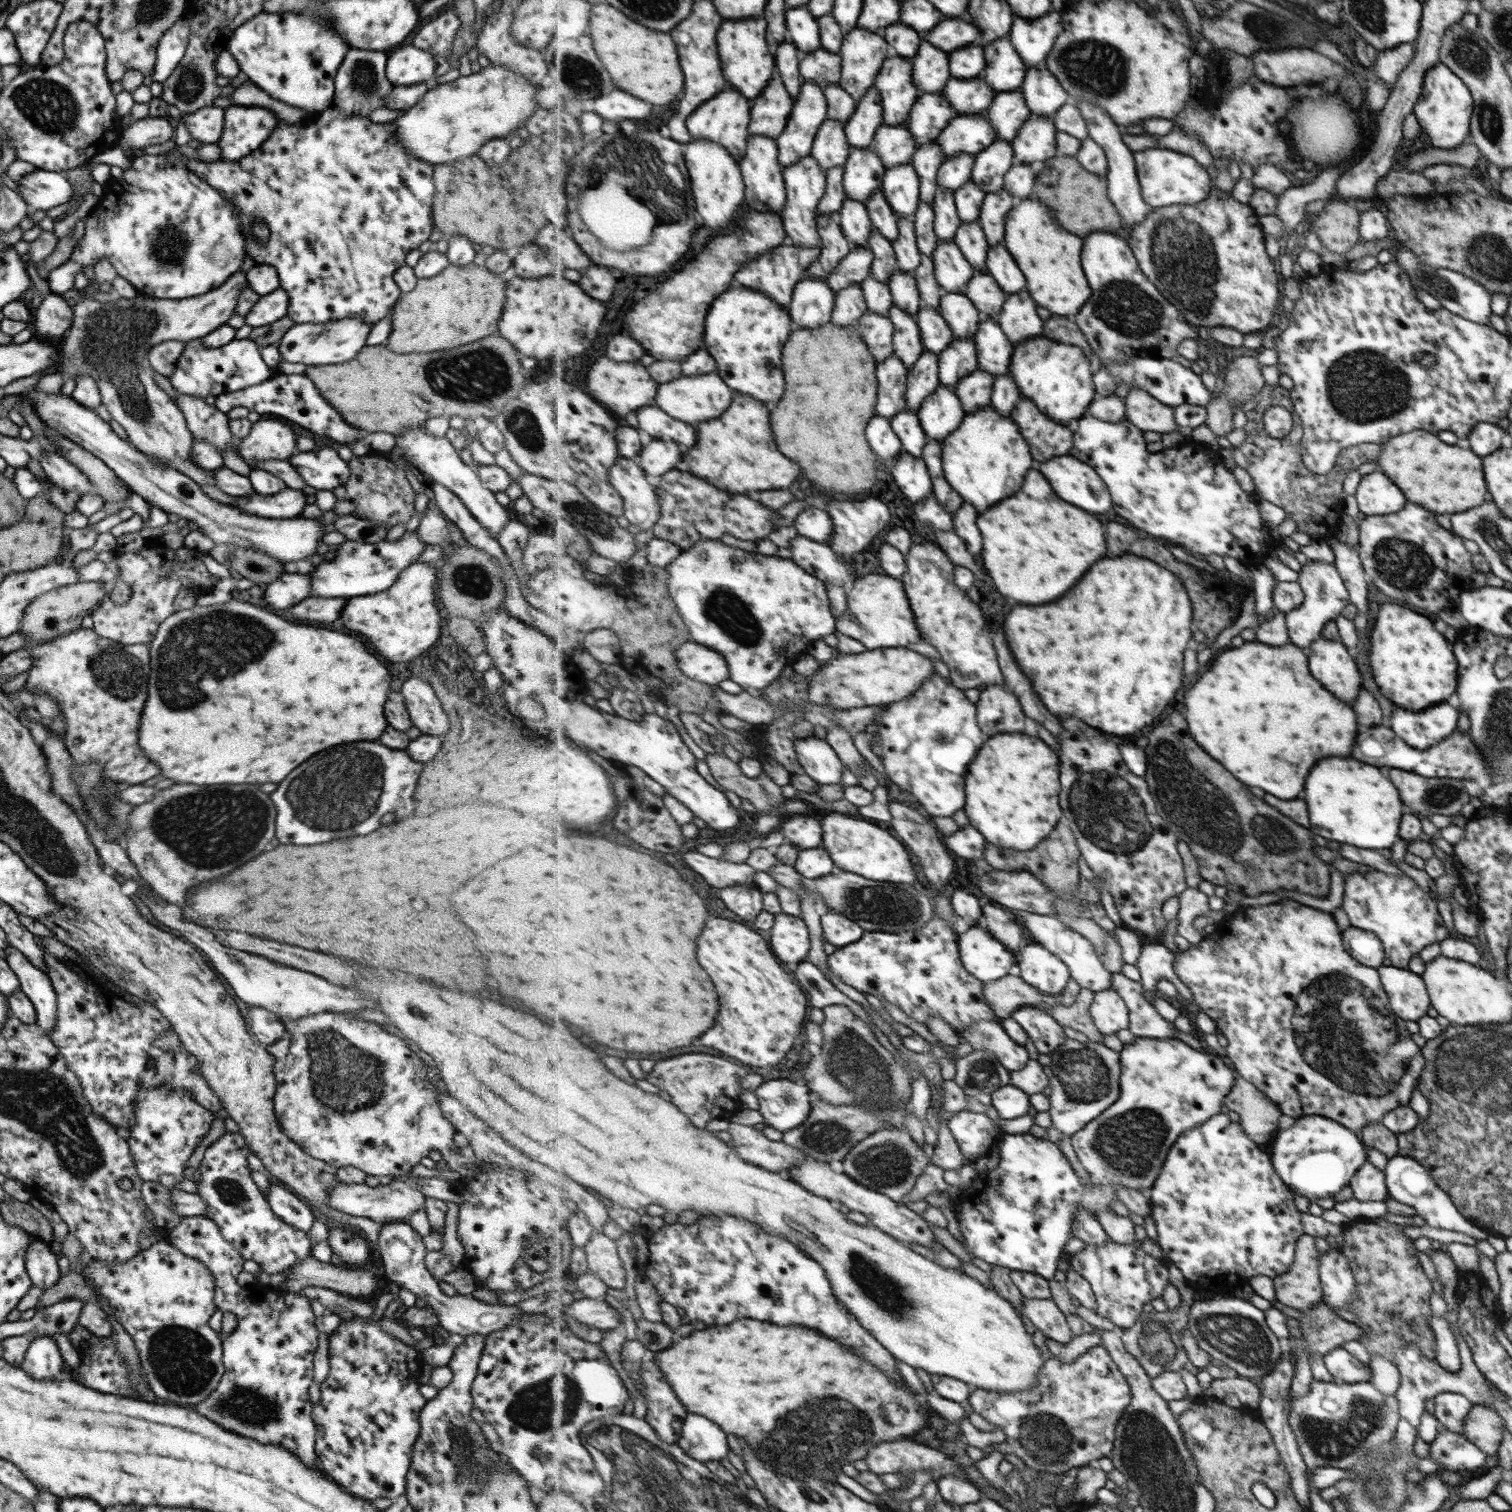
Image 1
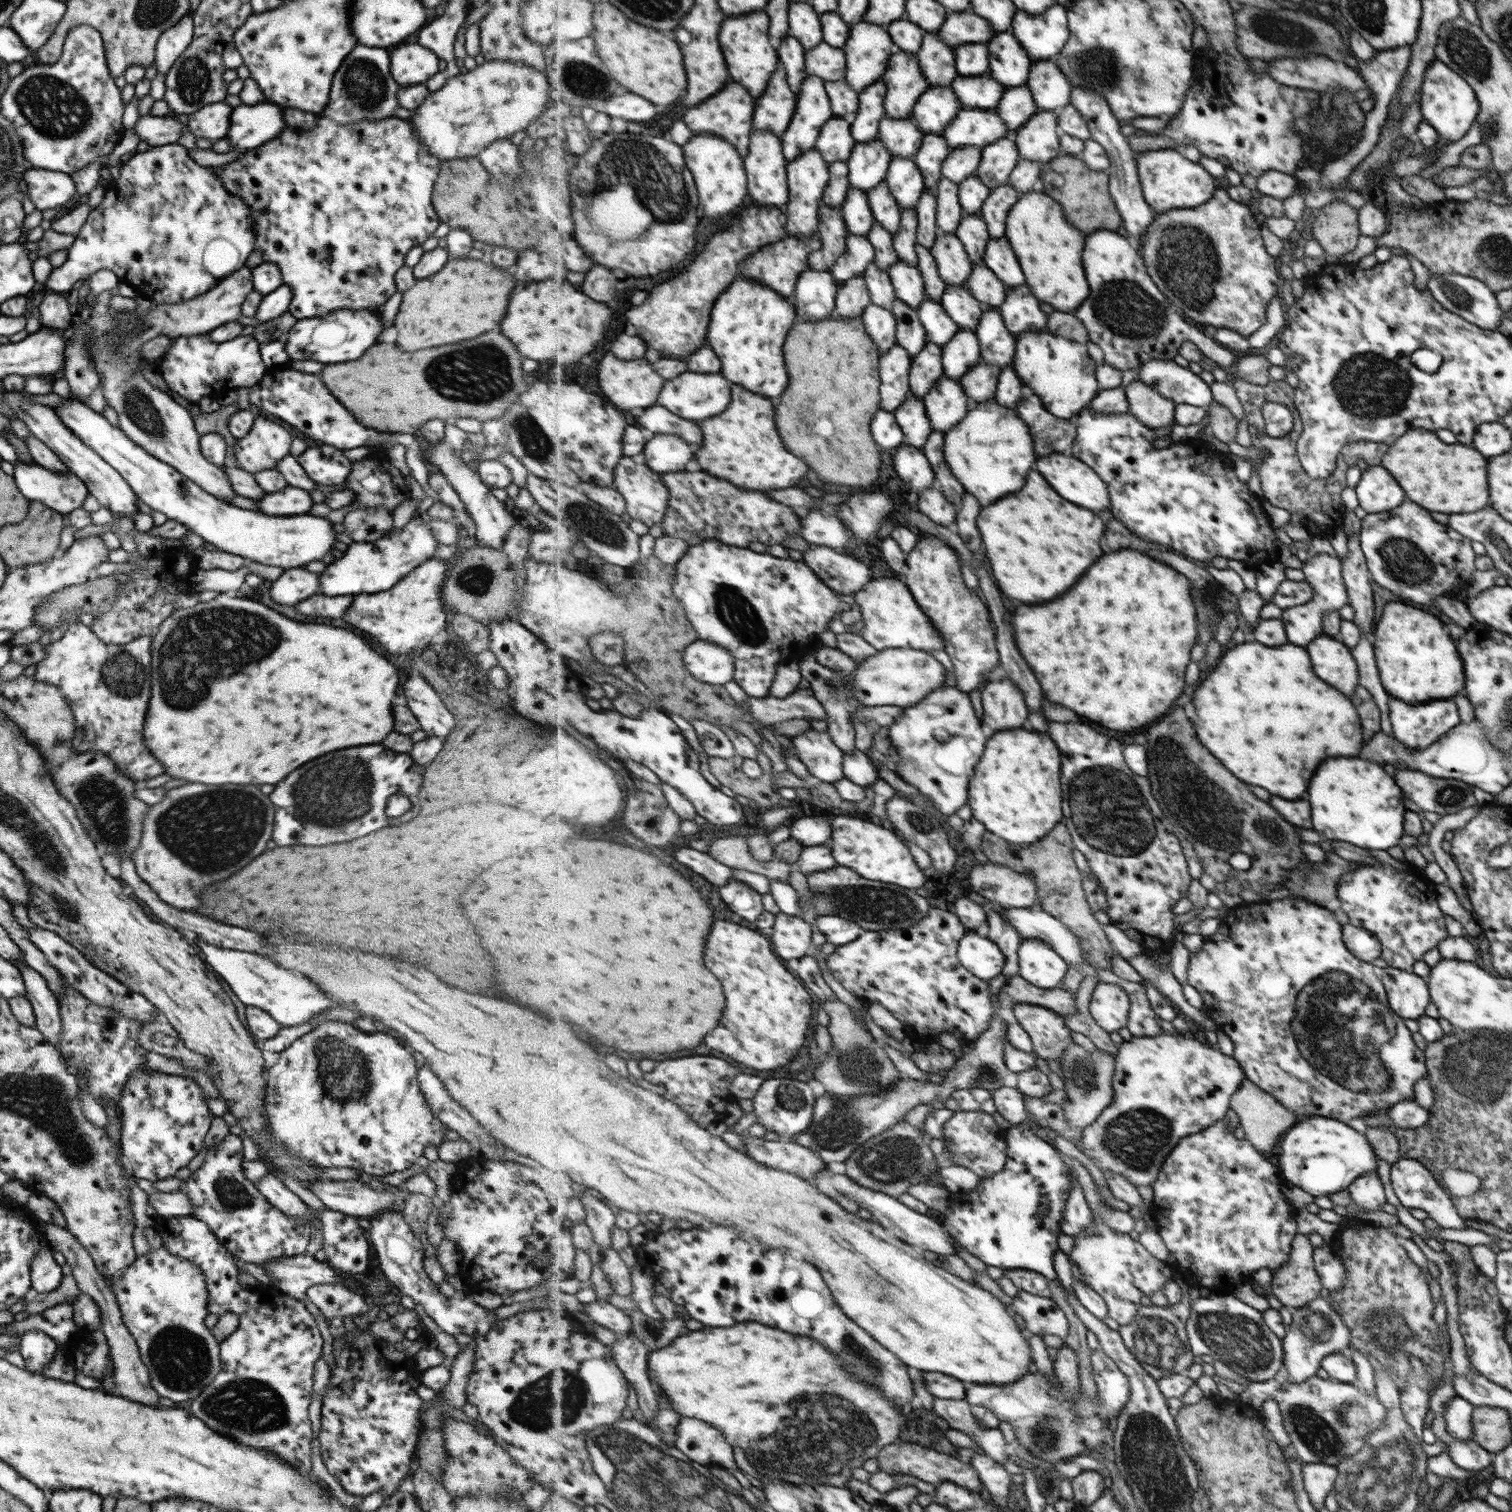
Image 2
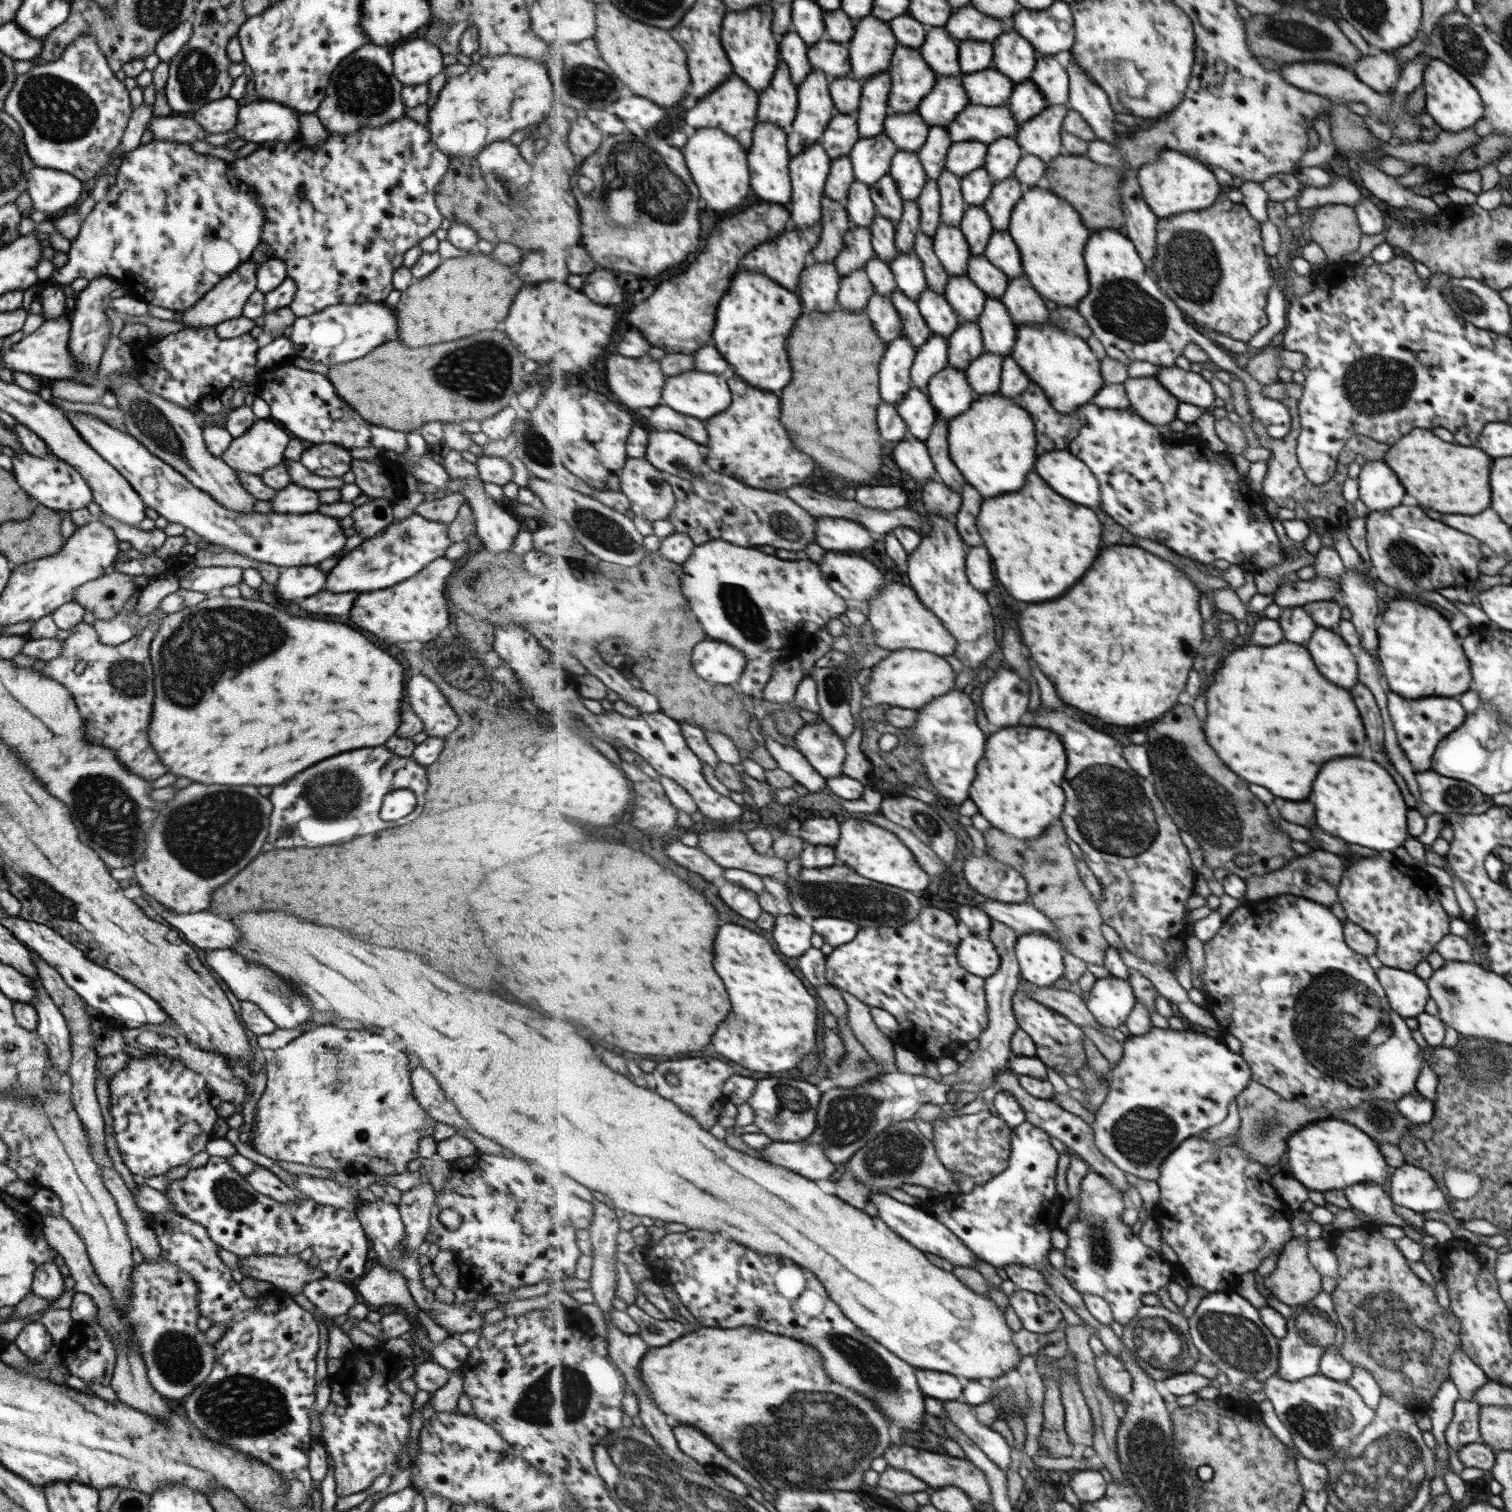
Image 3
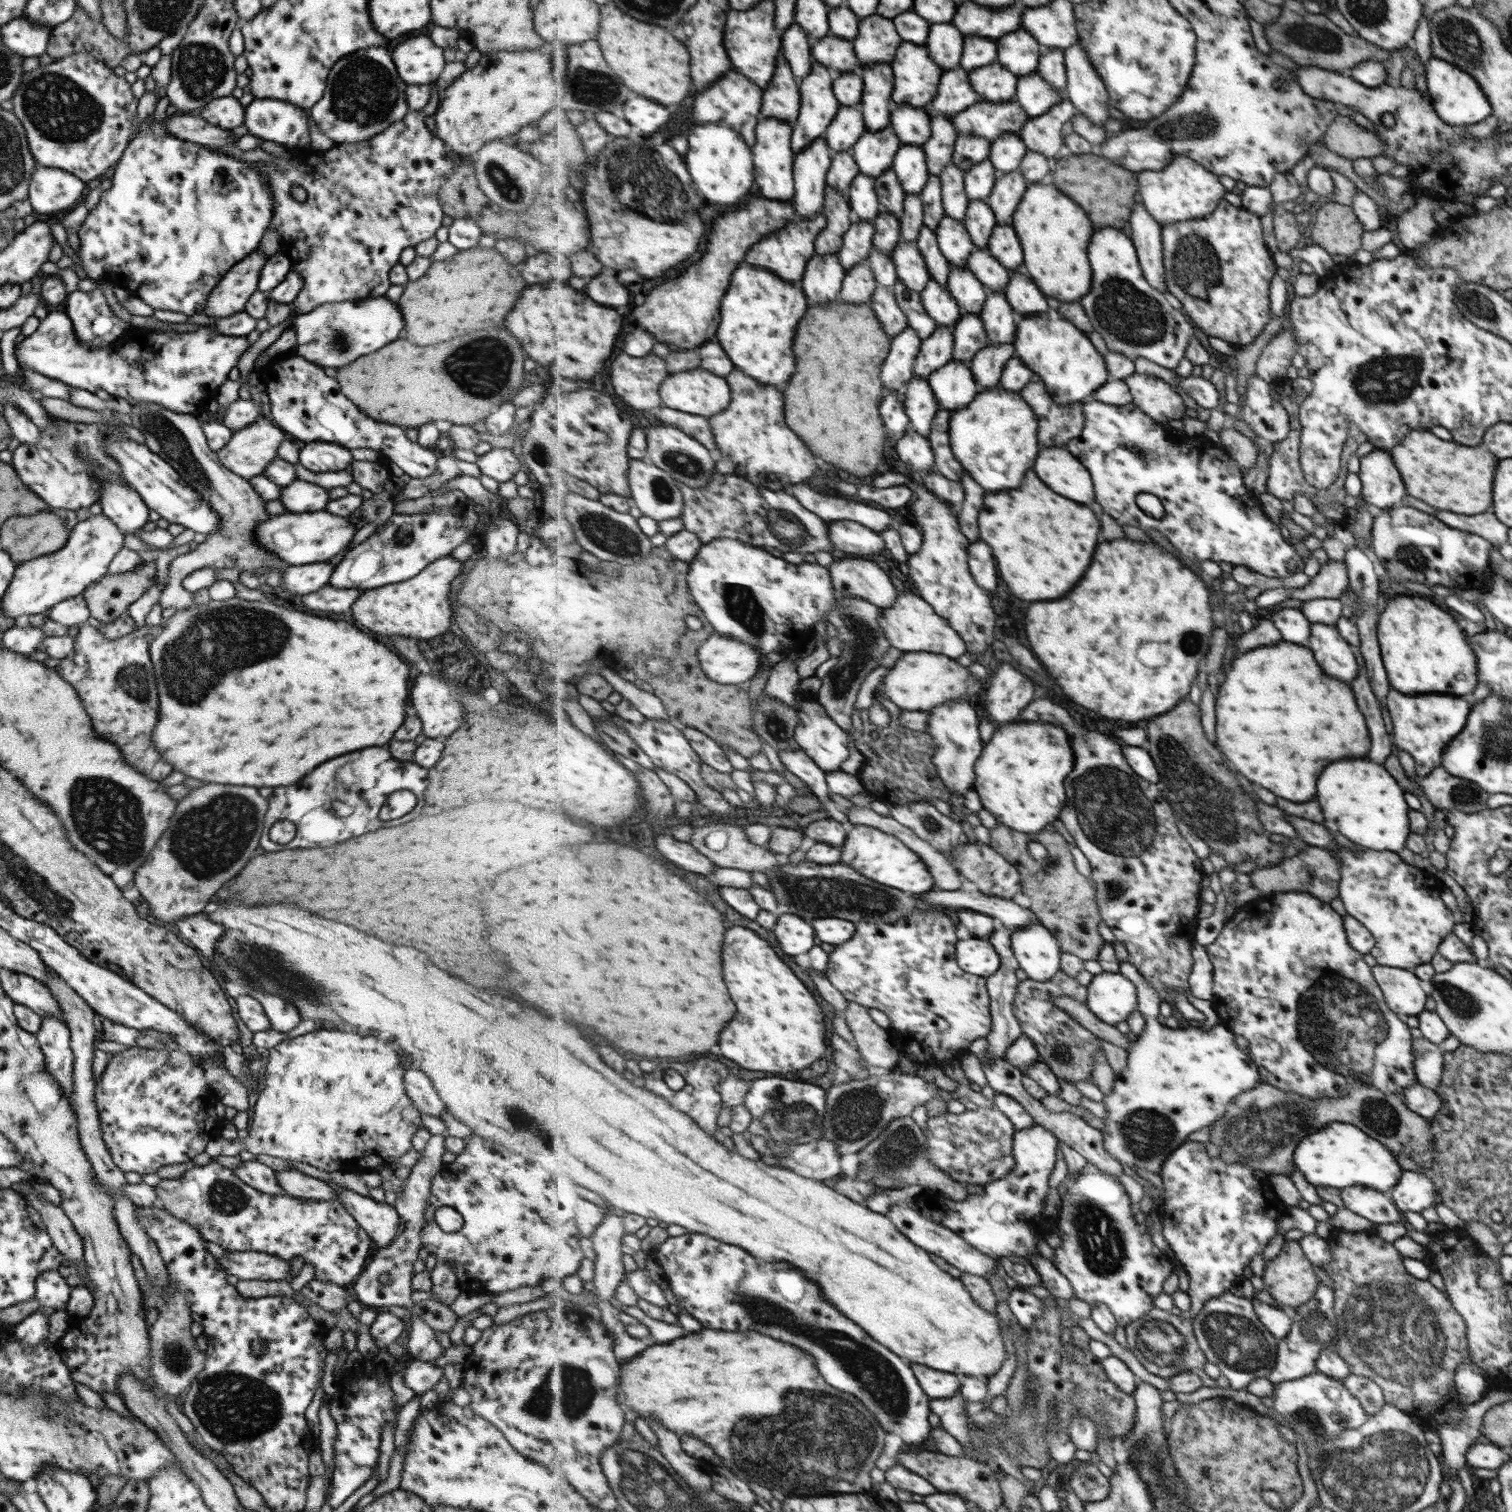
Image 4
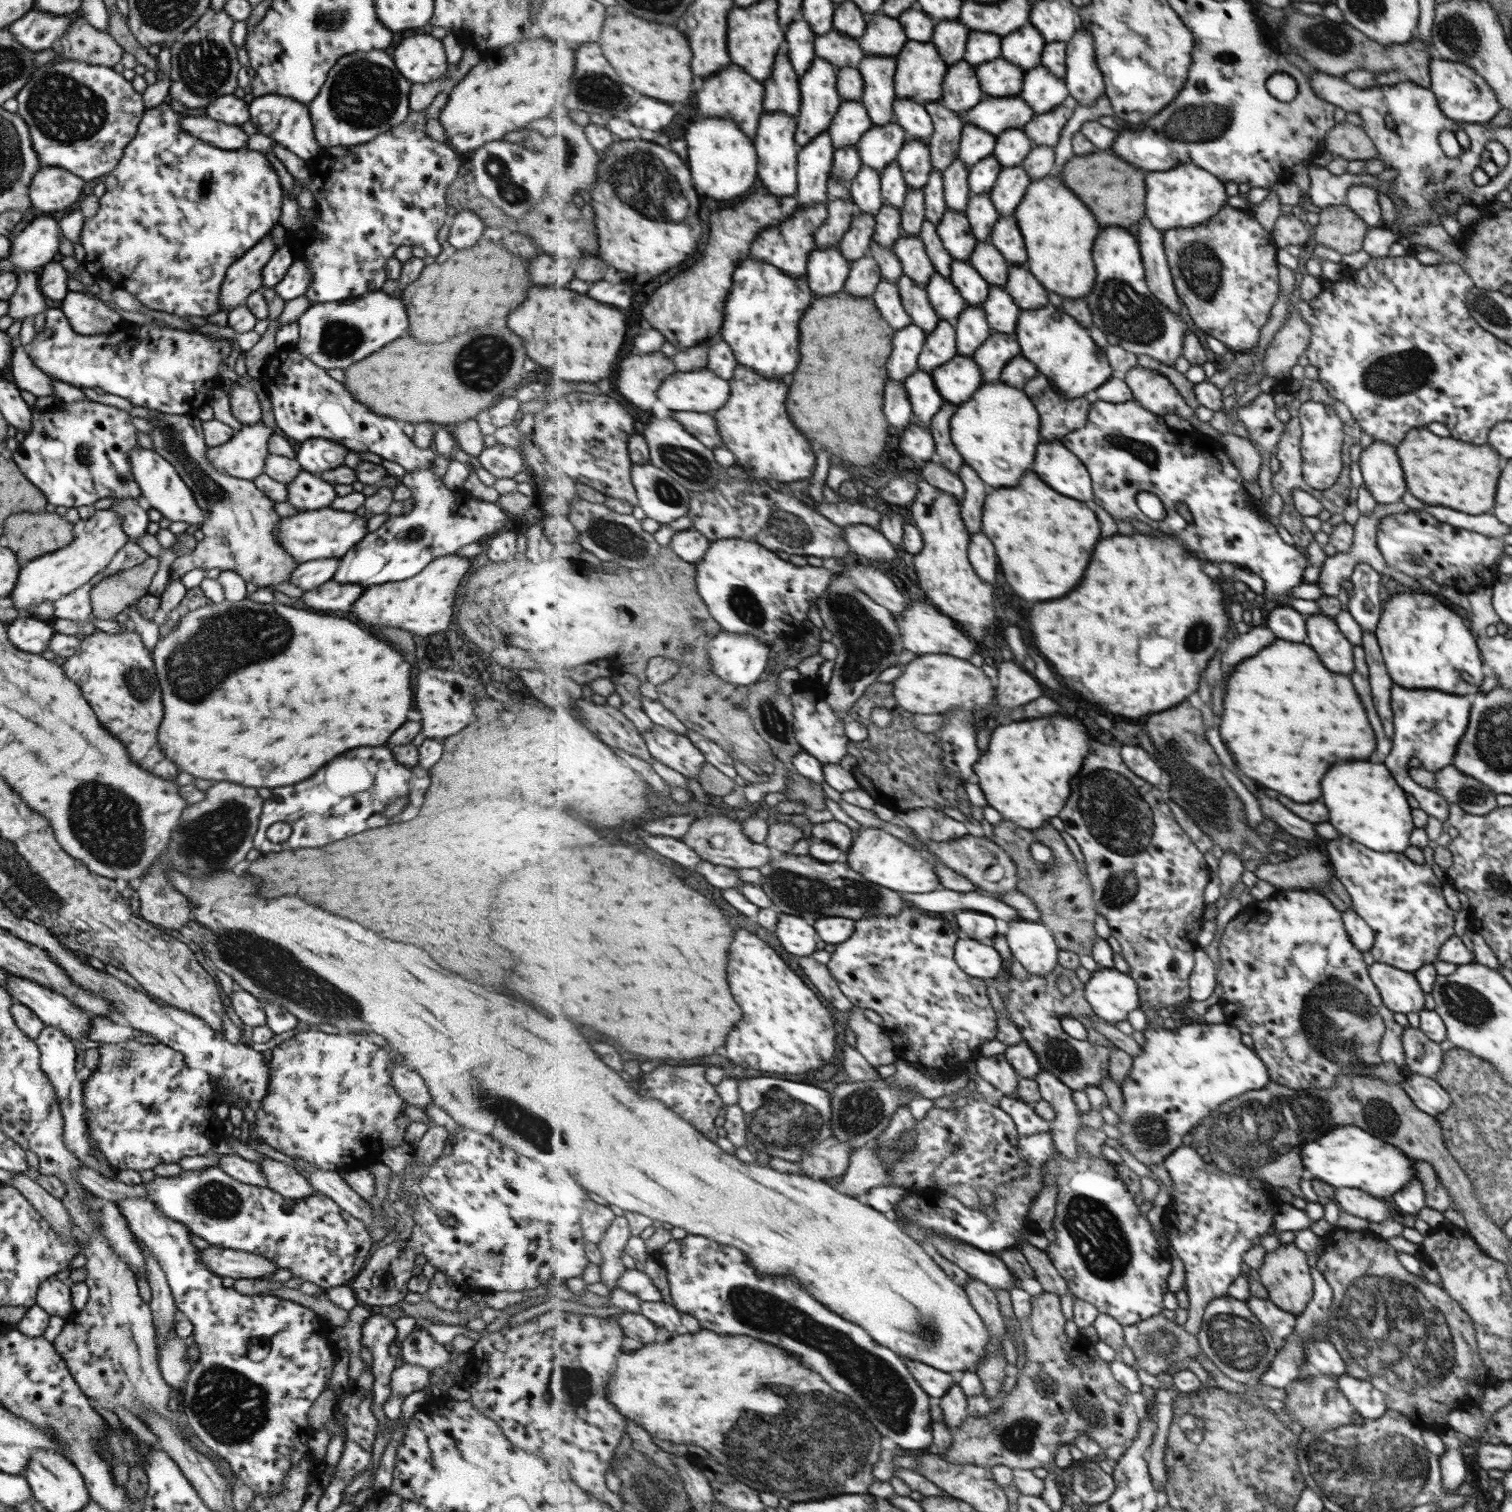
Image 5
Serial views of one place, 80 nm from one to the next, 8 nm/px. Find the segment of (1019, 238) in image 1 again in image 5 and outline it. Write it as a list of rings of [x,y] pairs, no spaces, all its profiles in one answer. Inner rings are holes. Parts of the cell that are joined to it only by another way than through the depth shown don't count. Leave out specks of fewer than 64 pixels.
[[[1063,178],[1034,180],[1029,185],[1024,203],[1017,208],[1016,218],[1029,248],[1029,268],[1045,288],[1074,299],[1093,292],[1097,282],[1093,246],[1101,228],[1095,214],[1083,200],[1079,200]]]

